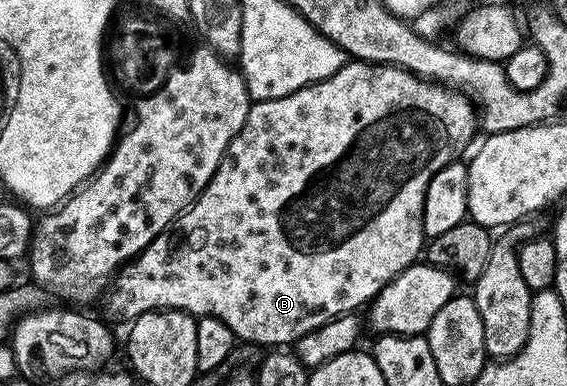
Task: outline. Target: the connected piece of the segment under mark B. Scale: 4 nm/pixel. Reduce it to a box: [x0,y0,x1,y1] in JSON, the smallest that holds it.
[104,61,478,349]

